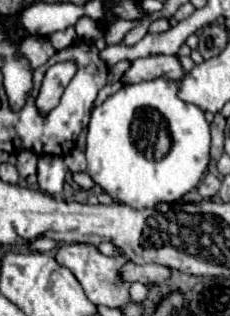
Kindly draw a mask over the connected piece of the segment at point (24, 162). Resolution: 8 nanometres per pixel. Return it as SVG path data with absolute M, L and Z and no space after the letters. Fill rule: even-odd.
M19 152L17 154L17 170L21 180L27 180L27 176L37 172L37 156L33 152Z

